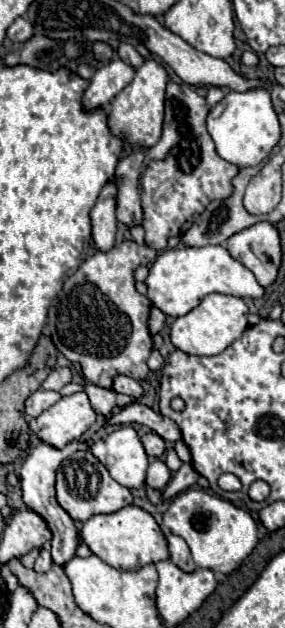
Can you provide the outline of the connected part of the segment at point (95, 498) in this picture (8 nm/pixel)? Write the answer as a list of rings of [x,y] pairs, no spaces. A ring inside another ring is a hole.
[[[78,450],[60,464],[60,468],[56,472],[56,496],[58,496],[58,504],[74,520],[80,520],[80,522],[86,522],[94,514],[118,512],[120,508],[130,506],[134,500],[132,492],[126,486],[118,484],[110,476],[106,466],[98,458],[94,458],[94,454],[90,450]]]

